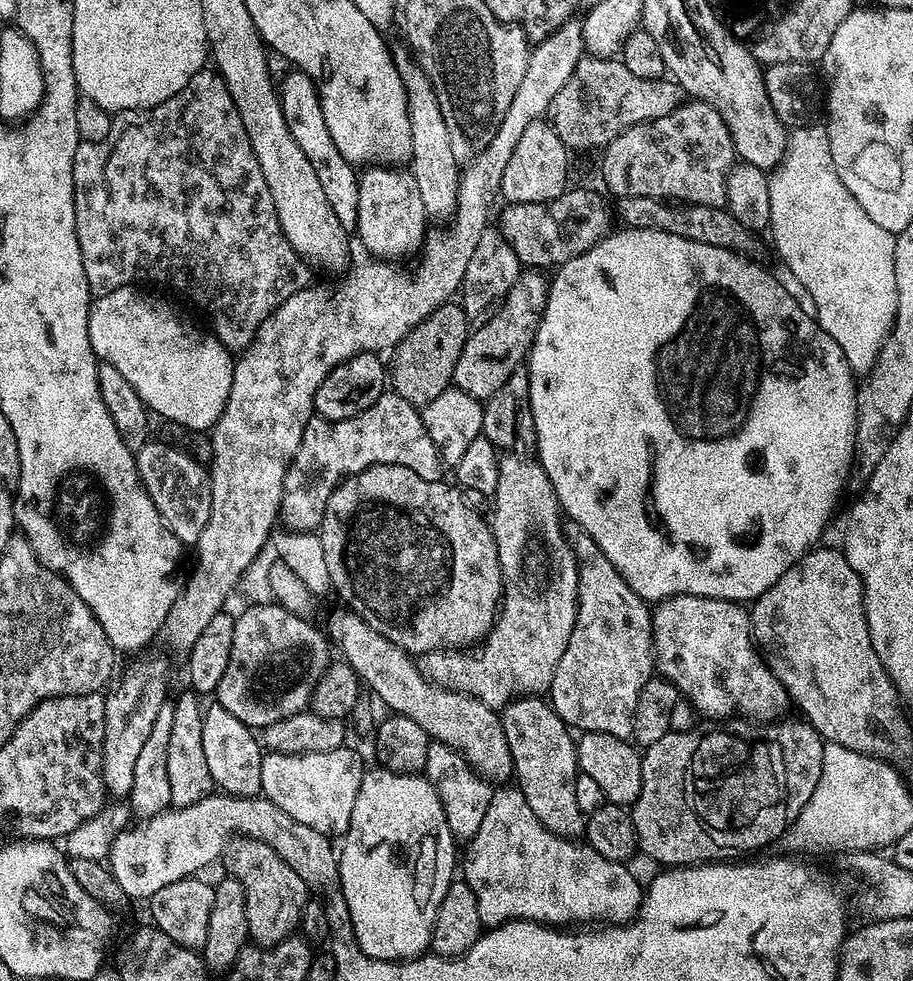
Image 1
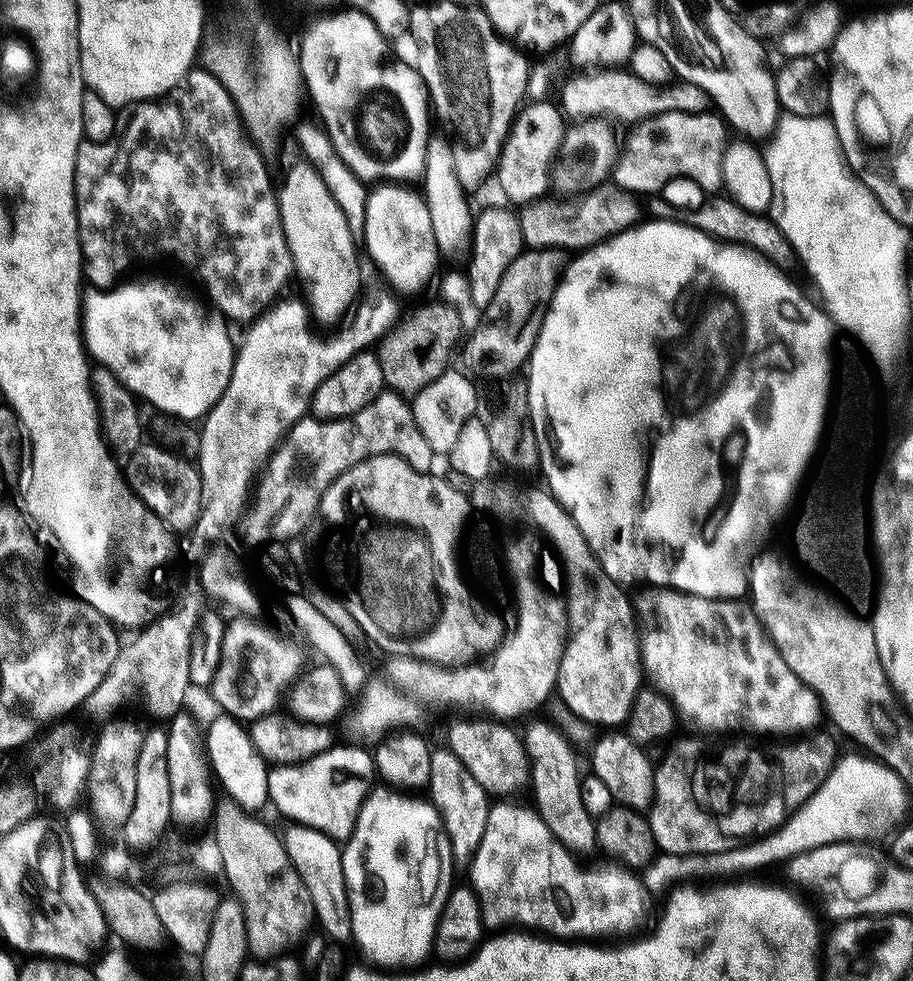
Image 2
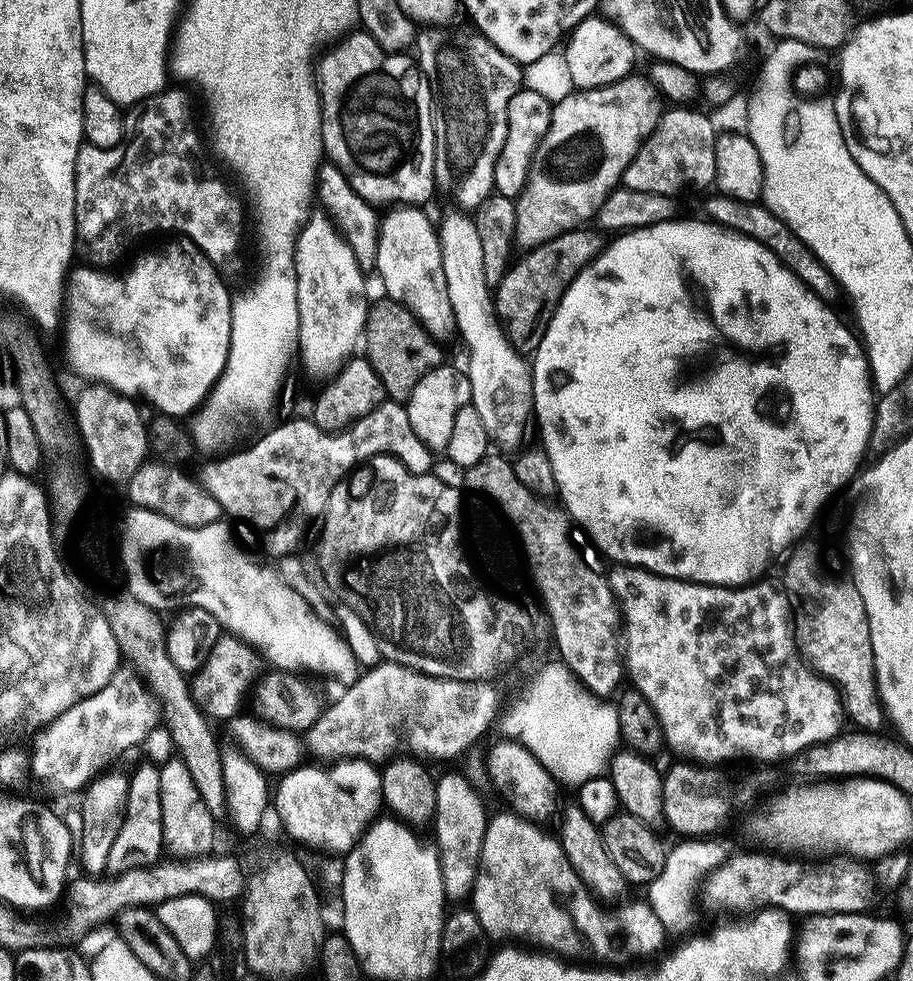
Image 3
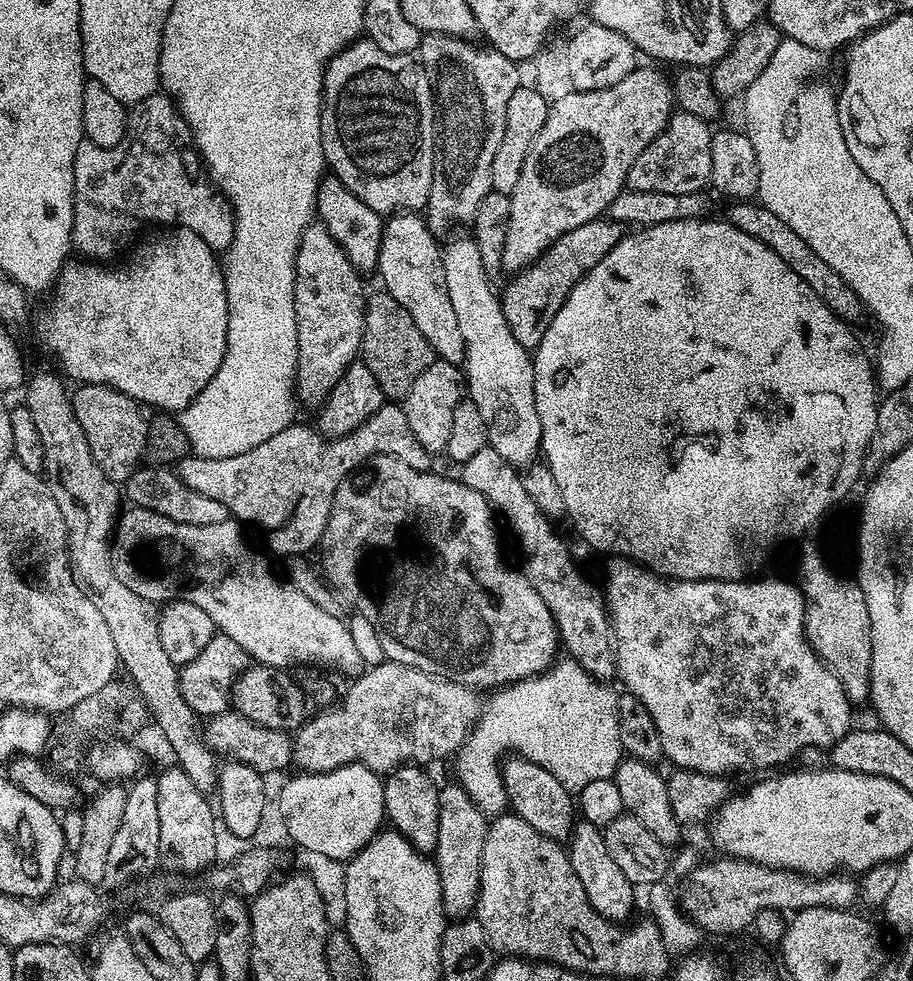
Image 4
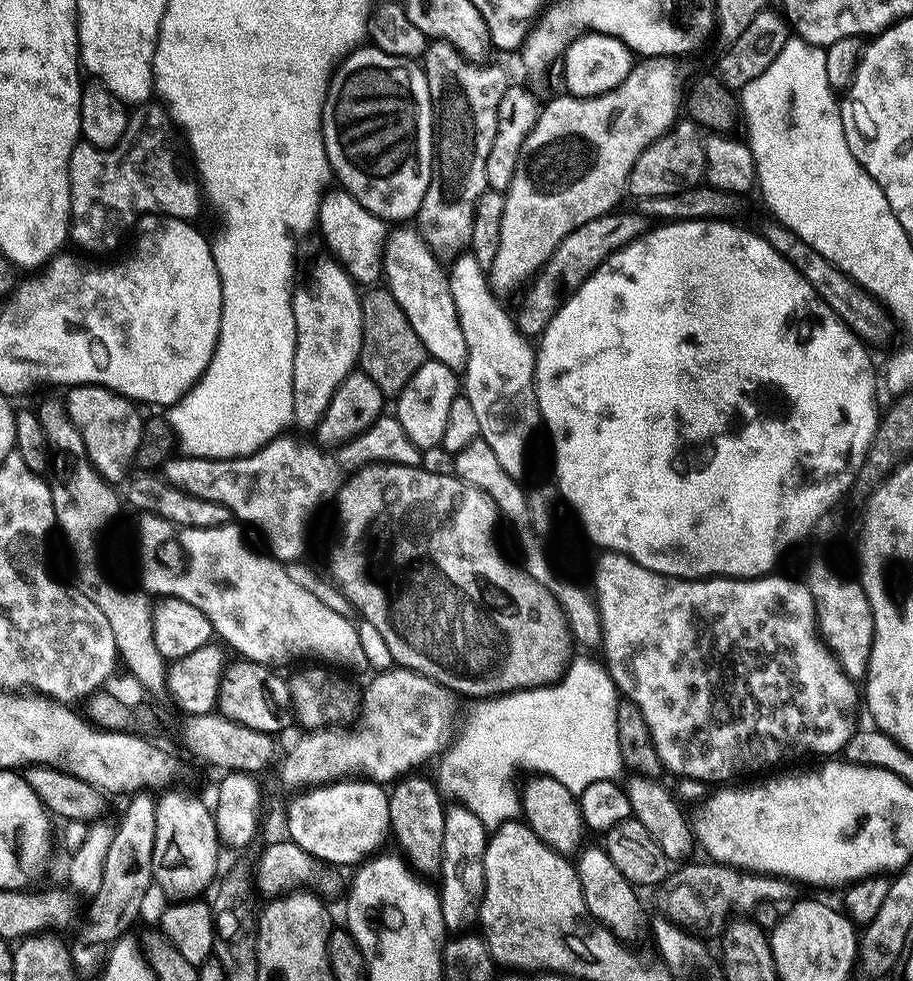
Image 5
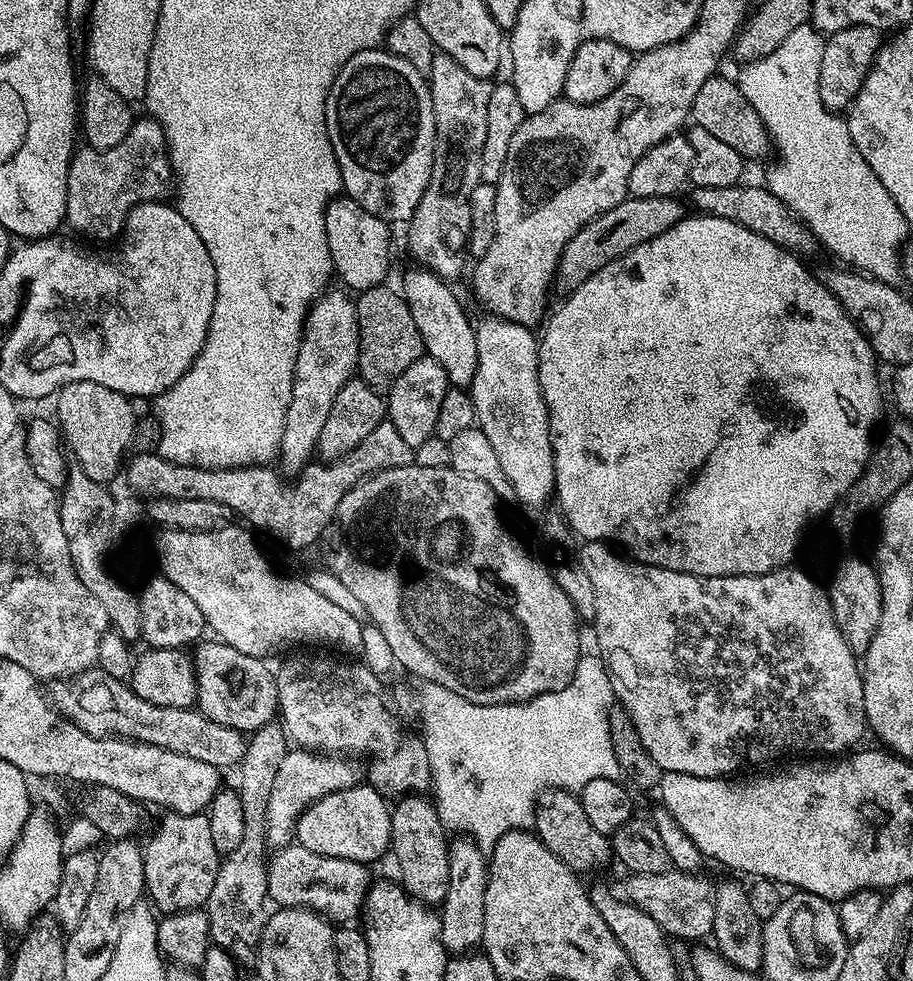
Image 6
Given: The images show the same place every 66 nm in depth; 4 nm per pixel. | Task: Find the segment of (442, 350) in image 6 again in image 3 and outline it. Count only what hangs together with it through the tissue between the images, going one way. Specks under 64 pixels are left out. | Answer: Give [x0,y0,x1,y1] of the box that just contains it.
[376,206,456,340]

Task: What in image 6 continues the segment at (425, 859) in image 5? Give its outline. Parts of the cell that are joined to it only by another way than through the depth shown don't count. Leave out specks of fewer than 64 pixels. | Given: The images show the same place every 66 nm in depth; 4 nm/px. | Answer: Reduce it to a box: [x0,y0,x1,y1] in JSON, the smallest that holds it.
[390,794,450,905]

